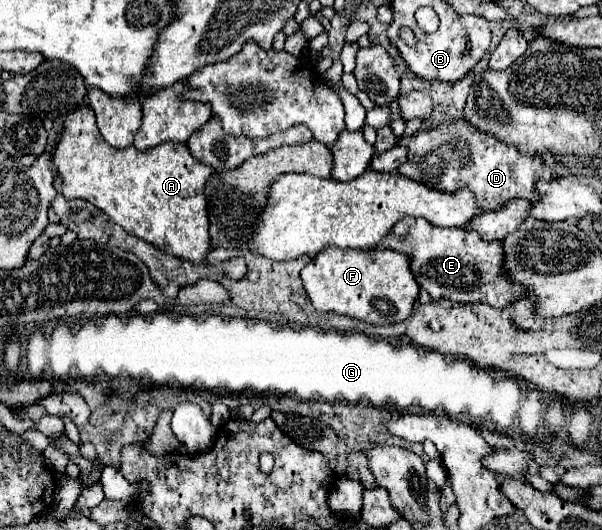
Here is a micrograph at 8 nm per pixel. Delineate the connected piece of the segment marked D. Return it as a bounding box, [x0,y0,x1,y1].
[398,118,552,210]

